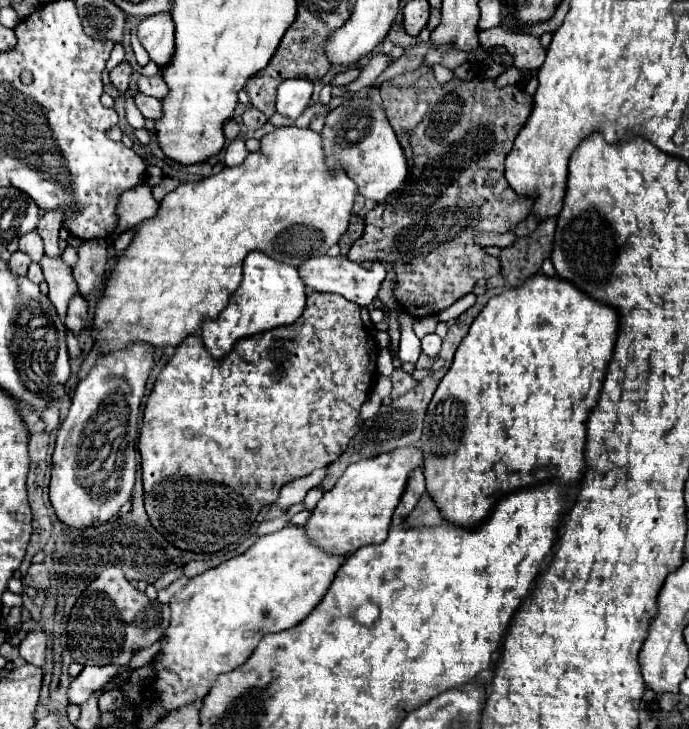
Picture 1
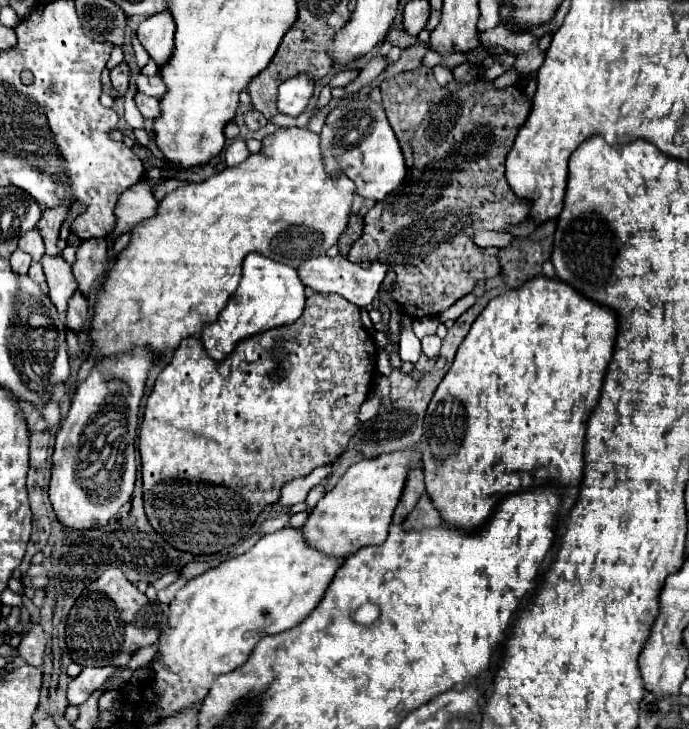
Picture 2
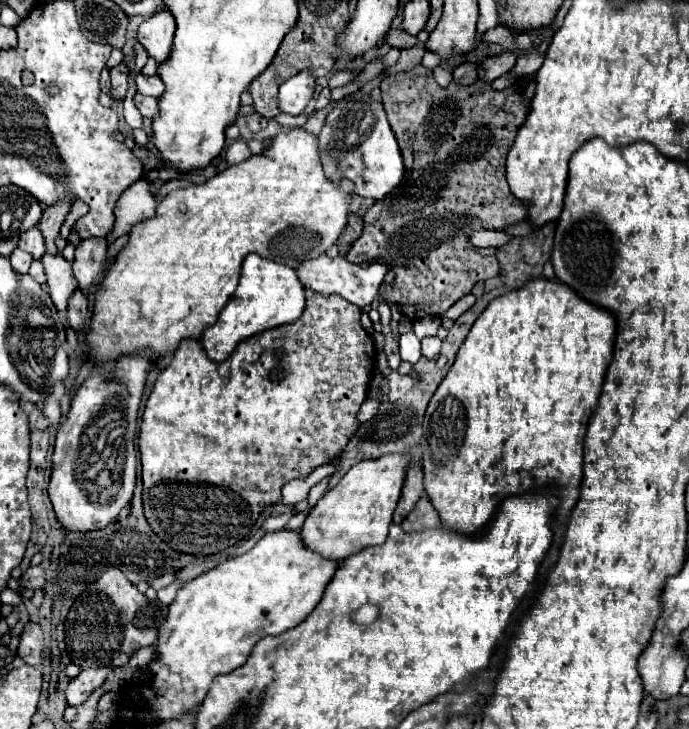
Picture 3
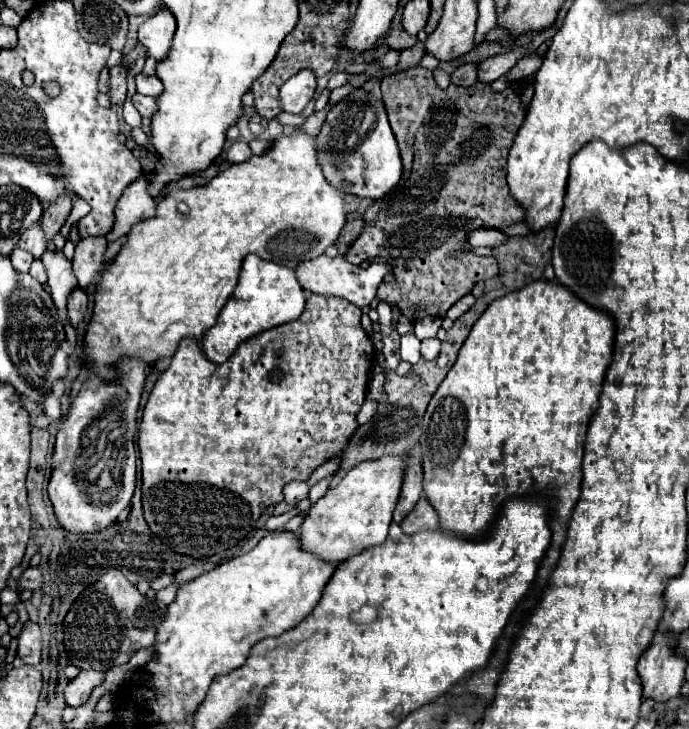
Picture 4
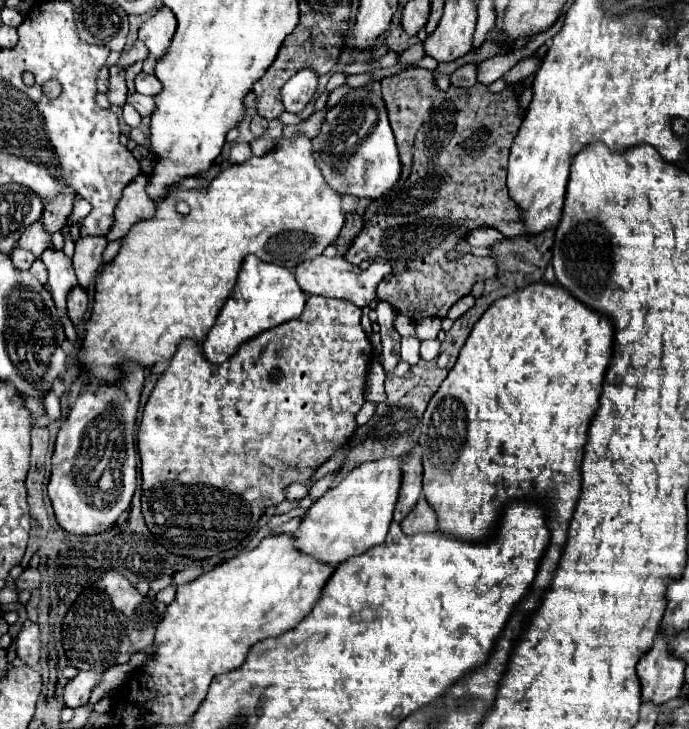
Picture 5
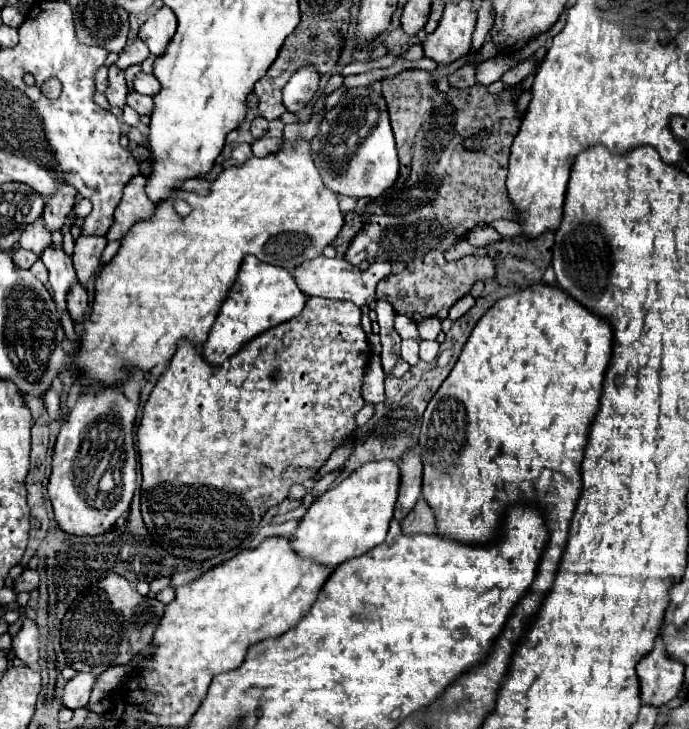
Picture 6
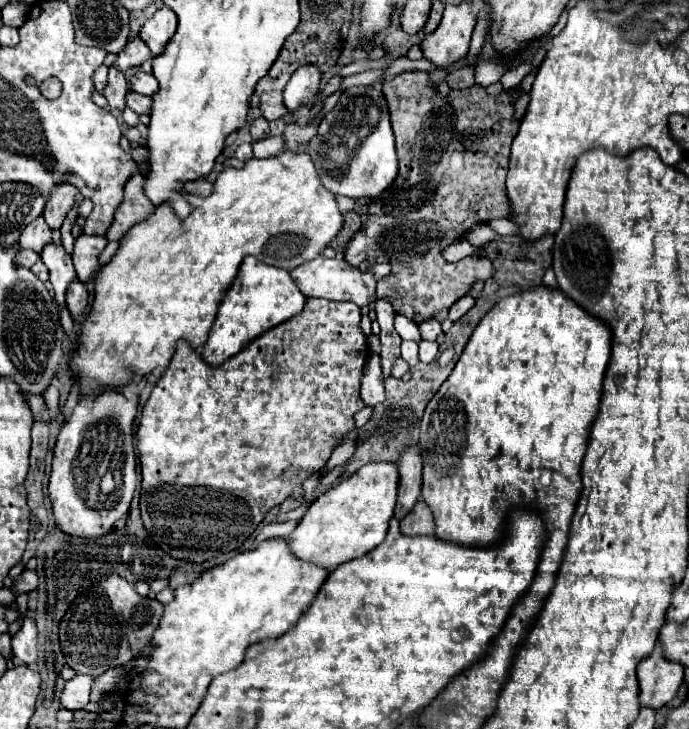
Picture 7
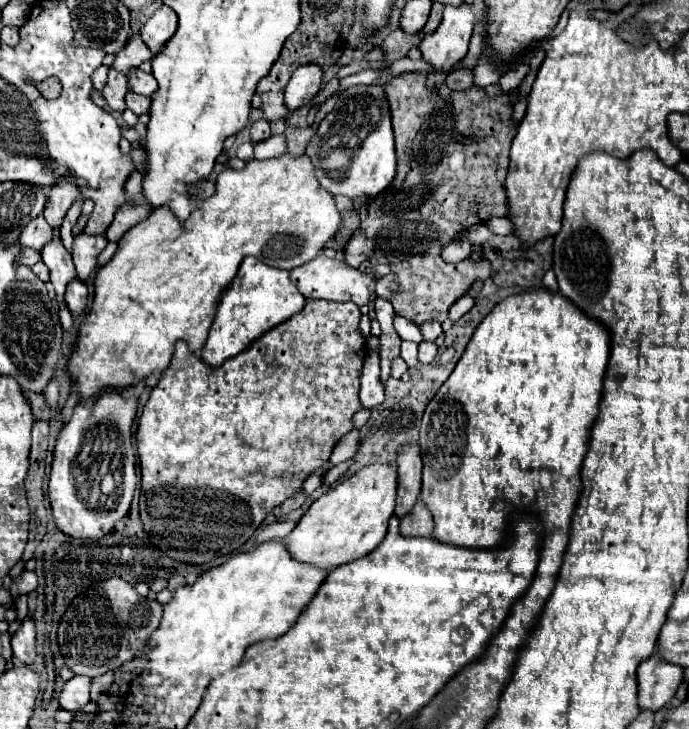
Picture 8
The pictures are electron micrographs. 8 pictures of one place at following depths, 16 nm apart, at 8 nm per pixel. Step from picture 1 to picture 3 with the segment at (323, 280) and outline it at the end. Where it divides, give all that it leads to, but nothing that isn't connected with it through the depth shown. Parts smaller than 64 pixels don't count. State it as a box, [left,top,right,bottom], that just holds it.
[296,254,388,308]

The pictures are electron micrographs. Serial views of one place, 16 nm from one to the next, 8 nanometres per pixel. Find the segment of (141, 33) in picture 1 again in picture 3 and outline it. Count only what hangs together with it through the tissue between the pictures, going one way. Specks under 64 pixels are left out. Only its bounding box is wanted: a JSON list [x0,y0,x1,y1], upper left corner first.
[138,10,176,62]

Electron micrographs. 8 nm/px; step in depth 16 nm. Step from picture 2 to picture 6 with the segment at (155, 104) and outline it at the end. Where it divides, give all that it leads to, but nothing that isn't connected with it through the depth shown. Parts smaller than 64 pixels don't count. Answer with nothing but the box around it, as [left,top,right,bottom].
[126,92,154,116]

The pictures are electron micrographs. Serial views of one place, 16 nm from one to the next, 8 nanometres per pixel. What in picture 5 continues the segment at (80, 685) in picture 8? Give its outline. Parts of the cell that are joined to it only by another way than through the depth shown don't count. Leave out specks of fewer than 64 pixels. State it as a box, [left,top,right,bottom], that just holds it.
[64,672,100,708]

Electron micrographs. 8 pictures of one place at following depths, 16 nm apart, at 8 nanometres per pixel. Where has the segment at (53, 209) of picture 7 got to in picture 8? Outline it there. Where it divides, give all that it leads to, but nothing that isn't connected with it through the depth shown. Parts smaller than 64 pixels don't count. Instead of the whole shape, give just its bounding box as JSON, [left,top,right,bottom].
[44,180,80,228]

